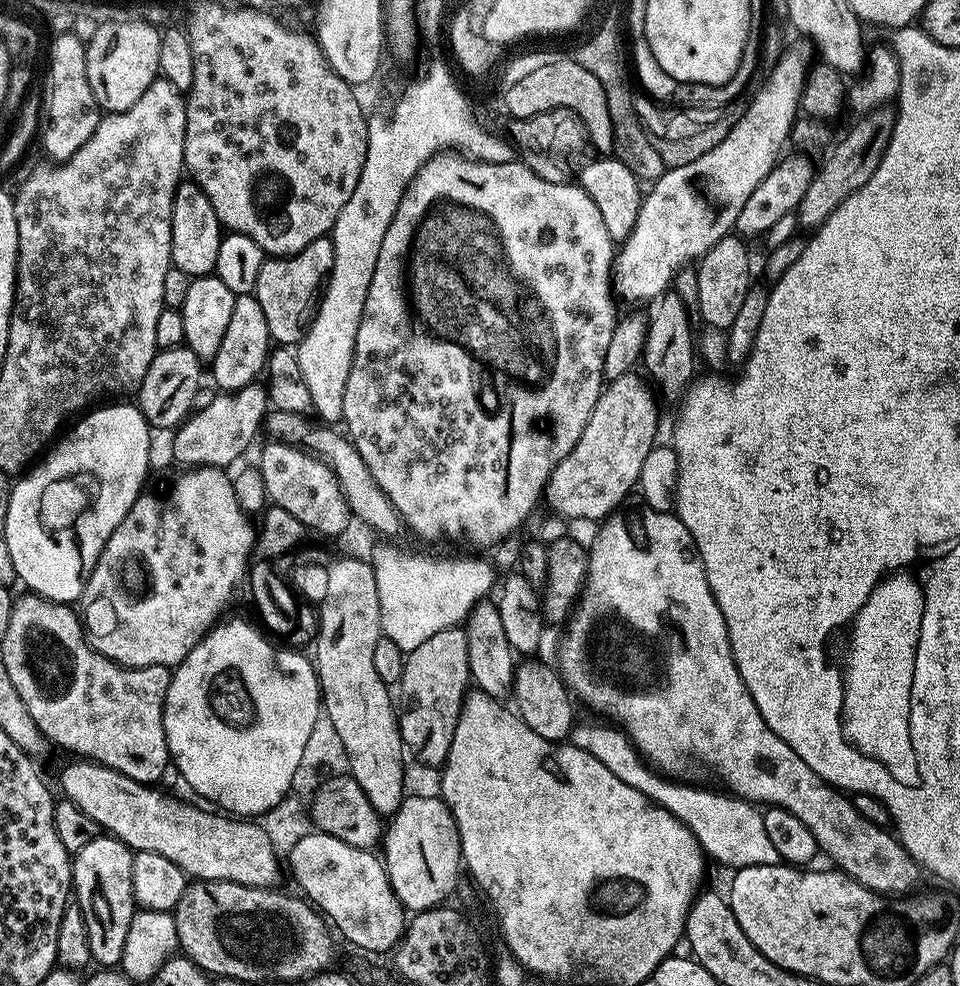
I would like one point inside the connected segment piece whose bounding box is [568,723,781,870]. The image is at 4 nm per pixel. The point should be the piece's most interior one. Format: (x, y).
(733, 831)

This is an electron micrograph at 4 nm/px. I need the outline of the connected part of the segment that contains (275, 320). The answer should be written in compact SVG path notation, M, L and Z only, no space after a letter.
M328 236L310 242L310 246L293 256L265 259L262 270L258 270L254 295L258 306L262 306L262 314L266 314L269 337L277 345L296 346L303 340L333 266L334 246Z

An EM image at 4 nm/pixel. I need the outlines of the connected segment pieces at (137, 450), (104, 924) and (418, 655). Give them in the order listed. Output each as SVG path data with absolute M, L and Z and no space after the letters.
M114 402L110 408L100 406L81 415L55 441L51 451L35 466L29 467L17 479L21 479L17 484L11 485L2 539L10 550L10 562L14 562L19 583L24 583L28 587L25 589L37 596L44 596L59 604L71 605L76 602L72 600L78 599L84 592L84 568L92 570L97 567L97 560L105 551L108 539L114 534L130 506L139 498L149 479L150 425L140 413L139 407L135 403L128 403L132 402Z
M102 834L94 842L90 842L90 846L86 846L86 850L75 853L72 861L74 904L82 914L86 942L90 948L93 961L104 970L112 970L119 965L122 958L122 950L126 946L126 934L130 930L130 922L134 915L134 901L132 899L133 855L132 849L127 848L121 840L116 839L114 836Z
M460 626L442 630L438 634L434 634L434 638L426 638L426 642L422 642L422 646L418 646L413 652L405 655L402 678L398 685L400 696L404 699L404 709L402 707L399 709L398 719L400 737L405 749L410 753L411 759L413 756L418 763L436 769L439 769L447 760L450 754L450 742L454 738L454 730L458 722L460 703L466 695L464 676L466 680L468 675L468 647L464 637L464 628Z

